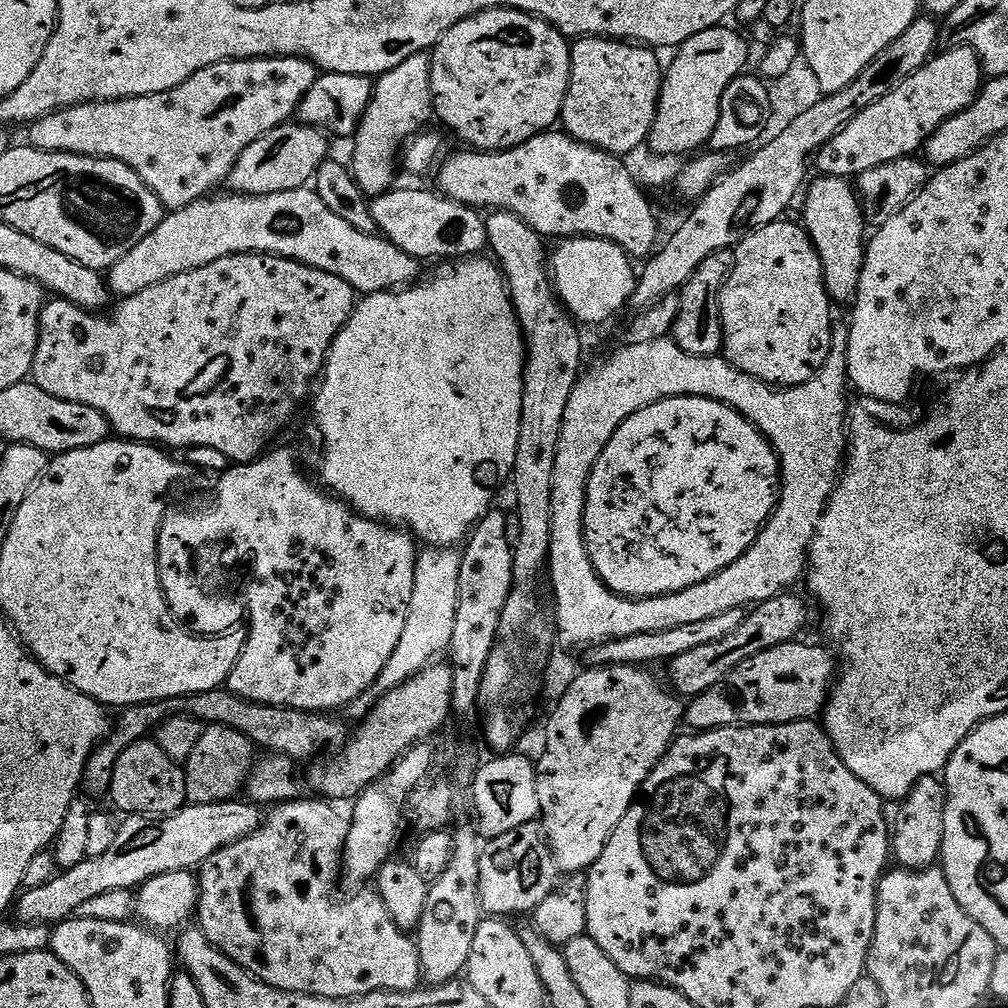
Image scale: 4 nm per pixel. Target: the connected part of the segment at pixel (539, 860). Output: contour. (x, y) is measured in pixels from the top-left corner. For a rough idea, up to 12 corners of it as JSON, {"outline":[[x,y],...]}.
{"outline":[[543,827],[491,837],[478,866],[480,907],[531,914],[557,887]]}

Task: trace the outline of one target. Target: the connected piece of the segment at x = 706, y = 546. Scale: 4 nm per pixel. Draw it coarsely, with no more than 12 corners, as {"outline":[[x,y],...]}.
{"outline":[[741,412],[630,414],[588,483],[592,569],[674,594],[754,546],[780,460]]}

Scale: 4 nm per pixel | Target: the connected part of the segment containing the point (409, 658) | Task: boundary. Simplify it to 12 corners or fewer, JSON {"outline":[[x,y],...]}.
{"outline":[[461,553],[417,555],[402,638],[380,677],[342,709],[363,720],[449,651]]}

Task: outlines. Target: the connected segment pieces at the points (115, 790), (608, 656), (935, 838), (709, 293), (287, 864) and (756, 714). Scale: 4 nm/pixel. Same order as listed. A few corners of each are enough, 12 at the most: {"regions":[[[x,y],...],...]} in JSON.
{"regions":[[[155,739],[114,766],[124,814],[170,816],[187,801],[185,769]],[[735,608],[690,626],[605,640],[588,664],[652,666],[720,642],[746,615]],[[922,778],[890,828],[899,867],[940,860],[946,798],[943,779]],[[715,252],[684,284],[676,345],[721,355],[720,291],[735,255]],[[277,803],[198,869],[195,919],[283,992],[421,987],[379,892],[336,897],[348,820]],[[774,646],[686,704],[687,727],[816,720],[831,651]]]}

